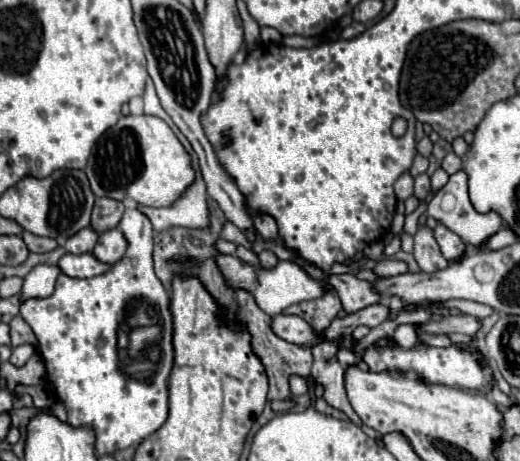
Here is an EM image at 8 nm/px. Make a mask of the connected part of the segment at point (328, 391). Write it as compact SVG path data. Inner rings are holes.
M319 343L313 347L313 369L311 377L317 385L323 387L323 399L333 407L343 411L353 423L361 425L361 419L353 411L353 407L347 401L345 385L343 385L343 373L345 367L337 361L337 343Z

